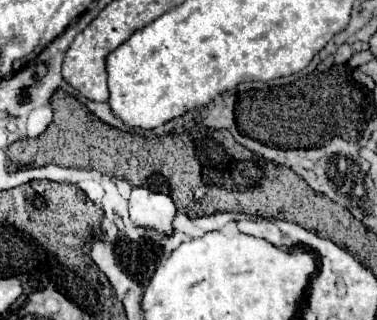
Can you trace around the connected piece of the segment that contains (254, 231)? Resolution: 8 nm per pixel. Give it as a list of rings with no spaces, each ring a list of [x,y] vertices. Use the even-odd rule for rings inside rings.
[[[275,218],[241,219],[239,230],[242,233],[271,241],[275,247],[285,247],[285,237],[273,223]]]

